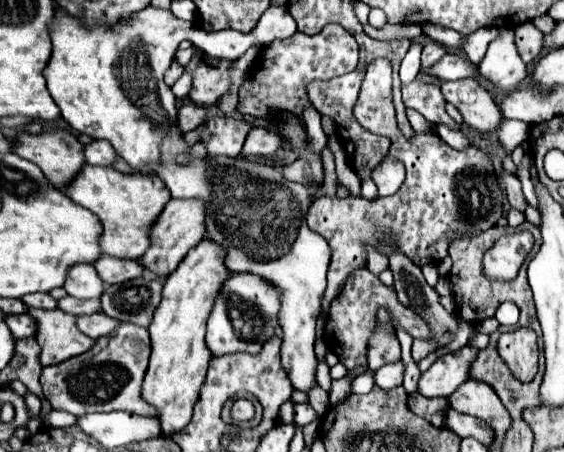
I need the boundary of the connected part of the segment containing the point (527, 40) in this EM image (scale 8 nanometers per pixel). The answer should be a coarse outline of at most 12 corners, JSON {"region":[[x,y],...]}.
{"region":[[531,21],[515,27],[521,59],[533,63],[543,51],[543,33]]}

